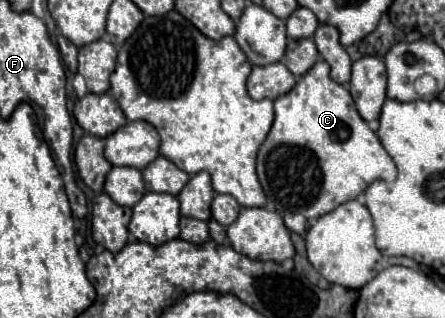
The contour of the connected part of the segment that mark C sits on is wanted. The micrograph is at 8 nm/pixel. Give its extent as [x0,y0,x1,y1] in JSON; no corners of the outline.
[258,61,396,219]

